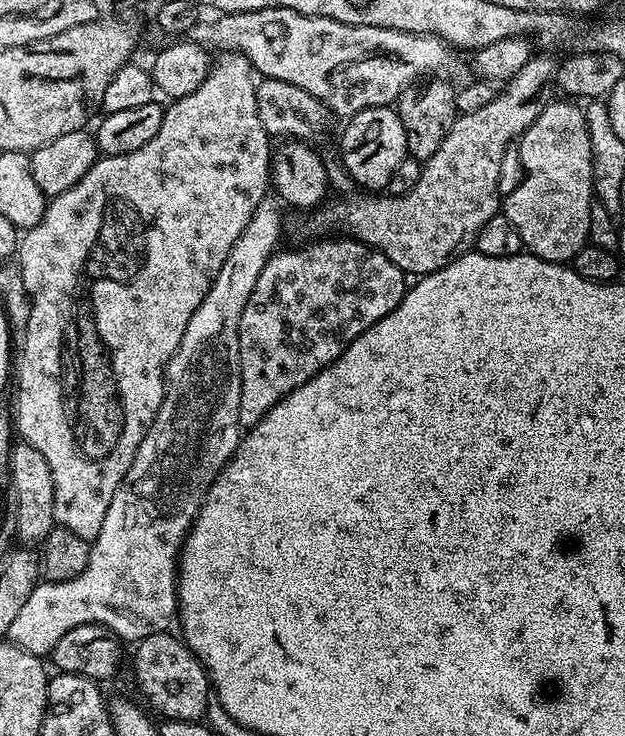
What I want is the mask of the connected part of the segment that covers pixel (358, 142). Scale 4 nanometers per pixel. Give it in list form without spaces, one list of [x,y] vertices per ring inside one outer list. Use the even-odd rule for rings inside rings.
[[[395,107],[367,108],[347,121],[340,136],[338,153],[350,178],[364,190],[387,189],[394,170],[408,155],[406,130],[402,130],[402,118]]]

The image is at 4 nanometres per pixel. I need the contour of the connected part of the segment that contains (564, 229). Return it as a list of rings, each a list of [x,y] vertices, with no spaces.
[[[559,98],[551,104],[545,103],[538,118],[523,136],[519,137],[520,164],[524,167],[524,177],[520,185],[502,200],[502,215],[514,222],[518,238],[522,238],[524,248],[531,255],[543,260],[557,262],[575,261],[576,255],[588,244],[590,230],[590,206],[594,202],[592,194],[592,155],[590,154],[590,134],[586,130],[584,108],[568,98]]]

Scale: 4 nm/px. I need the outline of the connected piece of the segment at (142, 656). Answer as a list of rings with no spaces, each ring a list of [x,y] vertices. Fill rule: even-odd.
[[[171,631],[159,632],[139,641],[135,648],[132,666],[136,670],[136,684],[148,699],[147,707],[153,713],[161,712],[159,715],[166,720],[200,720],[208,708],[208,696],[210,700],[210,677],[183,639]]]

